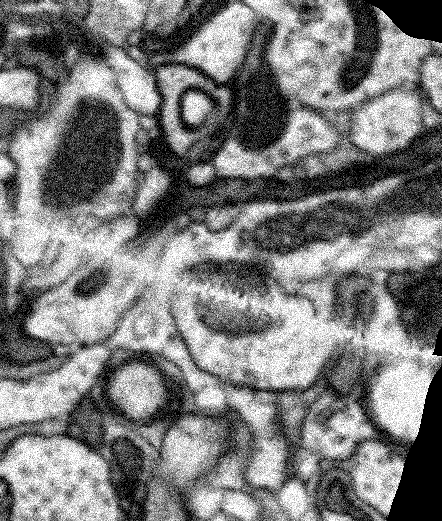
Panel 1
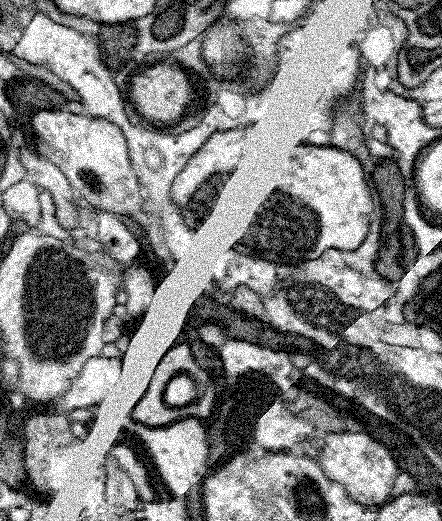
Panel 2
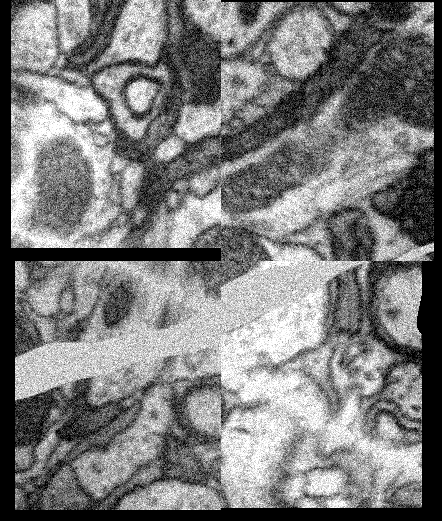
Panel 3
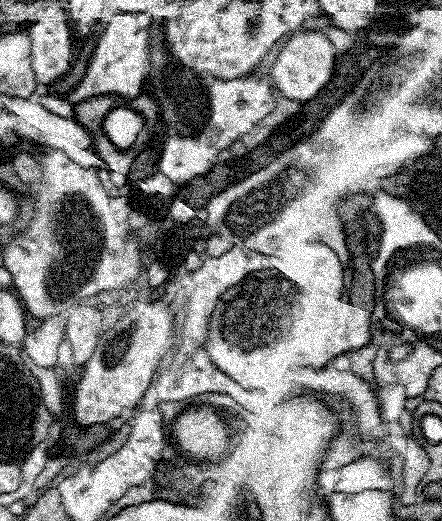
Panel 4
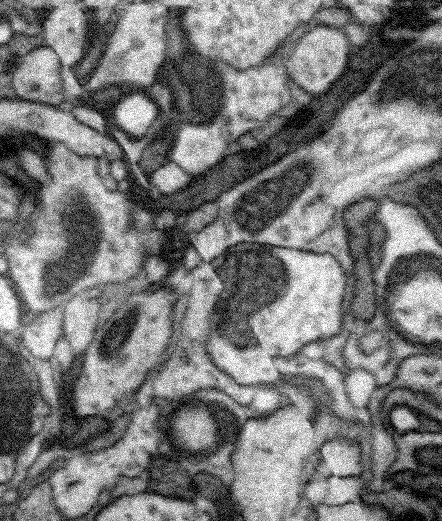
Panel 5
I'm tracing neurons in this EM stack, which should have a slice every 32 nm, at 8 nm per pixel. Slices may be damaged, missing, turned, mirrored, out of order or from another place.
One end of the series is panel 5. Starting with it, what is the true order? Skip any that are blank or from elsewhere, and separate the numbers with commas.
5, 4, 3, 1, 2

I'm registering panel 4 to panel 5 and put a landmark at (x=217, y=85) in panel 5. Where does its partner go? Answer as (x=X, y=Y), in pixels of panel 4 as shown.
(x=203, y=95)

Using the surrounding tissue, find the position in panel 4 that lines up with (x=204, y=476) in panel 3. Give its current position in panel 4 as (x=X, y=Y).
(x=196, y=499)

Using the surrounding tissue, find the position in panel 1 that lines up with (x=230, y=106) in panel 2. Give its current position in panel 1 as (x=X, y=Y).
(x=208, y=396)

